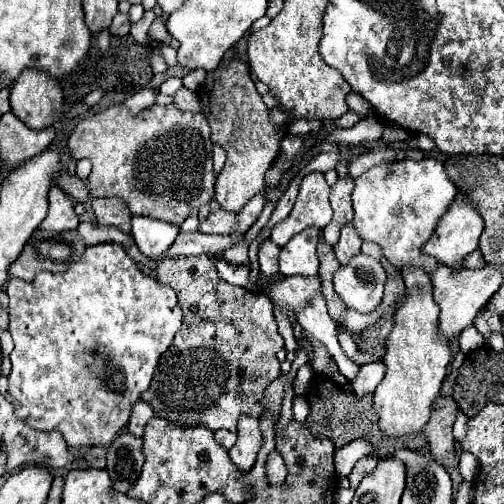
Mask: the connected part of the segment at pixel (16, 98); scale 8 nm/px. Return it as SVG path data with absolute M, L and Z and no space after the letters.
M24 69L10 91L12 113L30 129L54 125L54 109L62 103L62 89L44 71Z

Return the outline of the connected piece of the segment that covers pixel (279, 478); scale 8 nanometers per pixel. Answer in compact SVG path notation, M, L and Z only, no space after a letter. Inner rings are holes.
M272 451L268 455L266 477L268 477L270 485L282 485L284 479L286 479L286 465L284 465L284 459L282 459L282 455L278 451Z

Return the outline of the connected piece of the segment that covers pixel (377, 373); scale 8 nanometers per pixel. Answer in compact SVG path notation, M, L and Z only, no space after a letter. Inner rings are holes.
M382 361L360 365L356 377L350 381L352 389L354 389L354 395L362 397L362 395L374 393L376 385L382 381L382 377L384 377L384 363Z

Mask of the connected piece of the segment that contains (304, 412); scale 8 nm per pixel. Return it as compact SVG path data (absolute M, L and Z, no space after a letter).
M295 396L292 404L294 419L297 421L304 421L310 413L308 401L301 396Z

